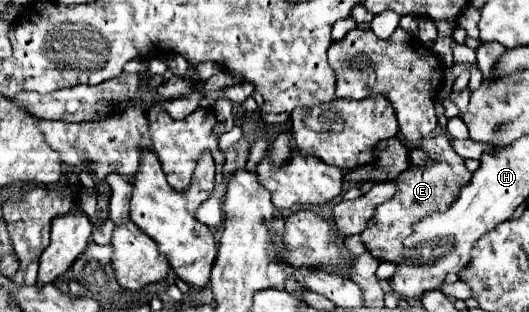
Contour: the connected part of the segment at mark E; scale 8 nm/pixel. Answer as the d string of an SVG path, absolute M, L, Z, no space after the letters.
M446 135L428 137L428 139L424 139L424 143L420 147L424 151L428 151L430 157L436 159L436 163L428 165L424 171L422 169L404 171L398 179L400 195L396 195L396 199L392 199L388 203L382 203L380 209L376 209L376 213L368 221L368 227L360 233L366 249L378 261L388 261L394 265L402 263L398 259L404 257L404 239L408 235L412 235L412 231L414 231L412 225L416 225L418 221L422 221L424 217L428 217L434 211L444 211L444 207L448 207L448 203L452 203L456 199L458 189L464 183L468 183L468 179L472 177L472 173L464 165L464 159L452 151L450 139Z

